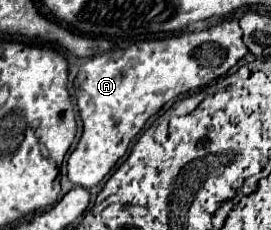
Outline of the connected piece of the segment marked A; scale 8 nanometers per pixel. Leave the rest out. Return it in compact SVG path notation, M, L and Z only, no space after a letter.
M237 20L217 24L203 32L185 32L179 36L171 36L163 39L144 40L131 44L126 49L110 50L87 60L81 64L77 80L75 80L75 98L79 106L79 114L83 120L83 134L77 144L77 148L71 152L67 160L69 180L75 186L93 188L97 186L109 170L115 166L115 162L127 152L129 142L141 132L145 122L155 116L163 104L169 100L187 94L195 88L207 86L209 82L223 76L231 66L235 66L243 56L247 54L247 46L241 38L241 28Z

